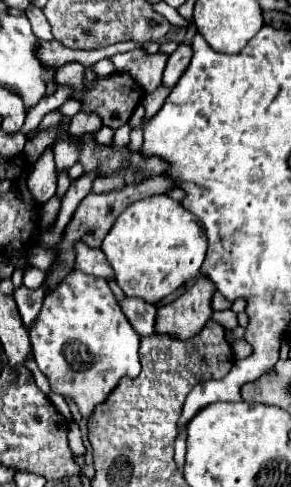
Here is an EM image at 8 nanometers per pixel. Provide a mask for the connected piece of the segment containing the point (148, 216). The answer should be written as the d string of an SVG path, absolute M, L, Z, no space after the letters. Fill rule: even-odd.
M153 195L143 201L131 203L123 215L115 221L115 227L107 233L103 239L101 251L107 255L109 265L115 271L115 281L125 291L127 297L141 297L147 303L157 303L161 297L173 293L181 285L185 285L189 279L193 279L205 259L208 242L199 221L195 215L191 215L179 201L173 201L169 195Z

